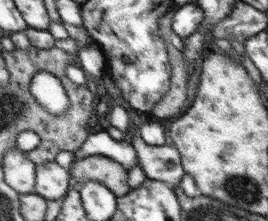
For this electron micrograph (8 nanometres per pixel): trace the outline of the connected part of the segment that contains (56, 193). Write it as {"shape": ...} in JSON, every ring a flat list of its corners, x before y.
{"shape":[[55,161,38,165,35,193,49,200,62,201,69,193,71,174]]}

